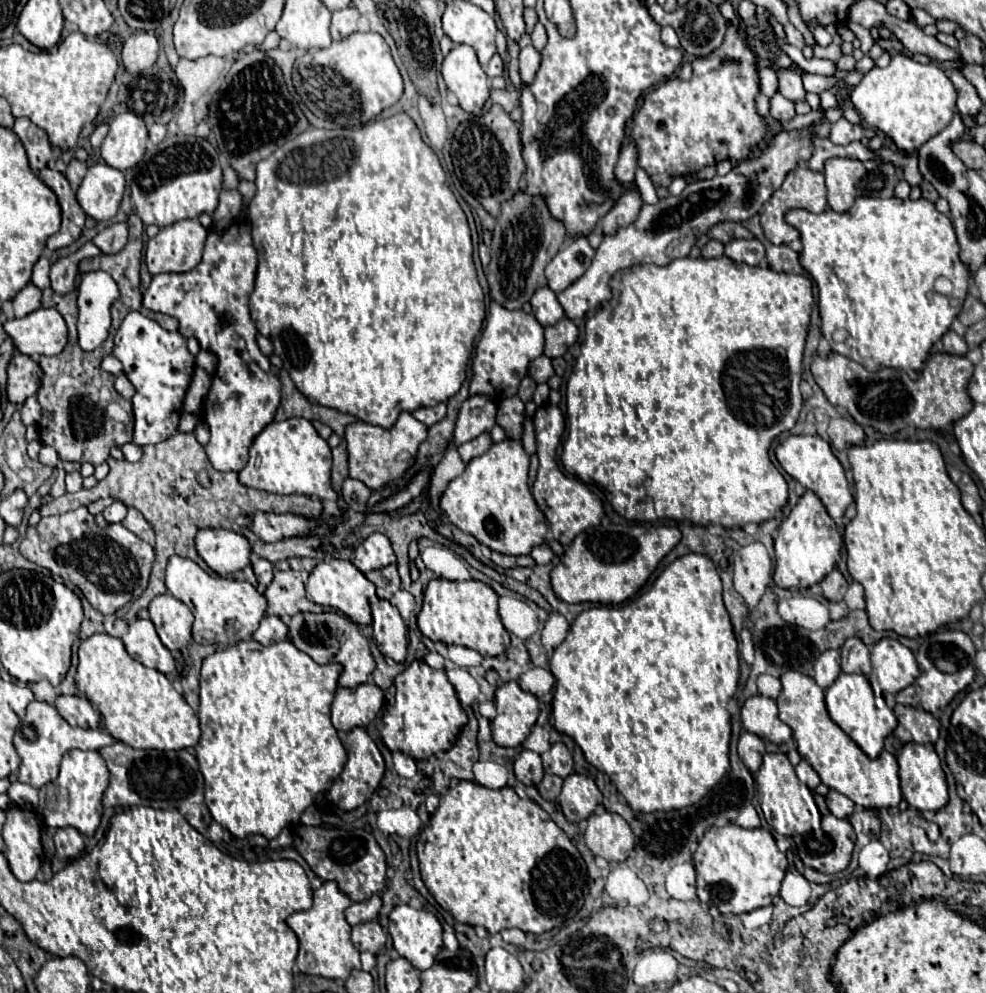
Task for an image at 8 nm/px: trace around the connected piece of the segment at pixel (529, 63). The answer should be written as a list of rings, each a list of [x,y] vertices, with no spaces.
[[[523,47],[519,53],[519,67],[521,67],[521,79],[525,87],[533,83],[539,65],[541,65],[541,55],[535,51],[535,47]]]

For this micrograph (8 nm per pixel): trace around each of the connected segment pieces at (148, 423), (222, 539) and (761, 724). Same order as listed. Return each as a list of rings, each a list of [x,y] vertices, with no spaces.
[[[131,311],[115,335],[113,355],[123,363],[123,373],[135,387],[133,443],[145,447],[173,437],[181,419],[183,397],[195,369],[195,357],[187,351],[185,337],[179,331],[167,331],[149,317]]]
[[[201,529],[195,537],[195,549],[209,569],[221,577],[247,567],[251,557],[249,541],[229,529]]]
[[[763,695],[749,697],[741,709],[741,723],[749,733],[755,733],[763,741],[771,743],[789,743],[791,741],[791,727],[783,723],[777,715],[777,703]]]

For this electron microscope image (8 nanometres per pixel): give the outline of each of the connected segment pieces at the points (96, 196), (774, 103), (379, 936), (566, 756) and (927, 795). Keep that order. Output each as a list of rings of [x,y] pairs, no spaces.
[[[95,163],[87,169],[87,175],[83,177],[75,197],[77,197],[77,203],[81,205],[81,209],[85,211],[87,217],[93,217],[97,223],[101,221],[109,221],[117,209],[119,209],[119,203],[121,203],[121,197],[123,197],[123,191],[125,191],[125,177],[121,171],[109,167],[107,163]]]
[[[777,93],[773,99],[771,99],[771,115],[777,119],[777,121],[791,121],[793,117],[797,117],[797,111],[795,111],[795,105],[781,97],[781,93]]]
[[[377,921],[359,923],[353,927],[351,941],[359,951],[369,951],[373,955],[379,955],[385,947],[388,934]]]
[[[553,743],[551,749],[541,755],[541,759],[543,759],[545,773],[559,775],[561,779],[573,773],[573,755],[563,743]]]
[[[911,741],[911,743],[903,745],[901,753],[897,755],[897,763],[899,763],[899,779],[901,779],[903,797],[913,809],[939,811],[947,805],[949,795],[947,795],[945,771],[941,767],[941,759],[937,757],[937,753],[931,747]]]

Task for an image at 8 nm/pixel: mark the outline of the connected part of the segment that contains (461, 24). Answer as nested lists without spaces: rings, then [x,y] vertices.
[[[453,1],[443,13],[443,31],[455,43],[471,45],[479,57],[479,63],[487,67],[495,49],[495,19],[469,1]]]

